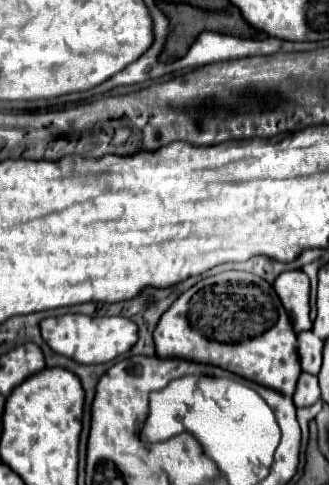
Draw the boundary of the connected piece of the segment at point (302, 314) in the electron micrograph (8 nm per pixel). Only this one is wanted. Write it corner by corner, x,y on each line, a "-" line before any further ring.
290,270
276,278
274,290
280,296
290,322
296,332
312,330
312,320
308,316
308,296
310,296
310,280
302,270

